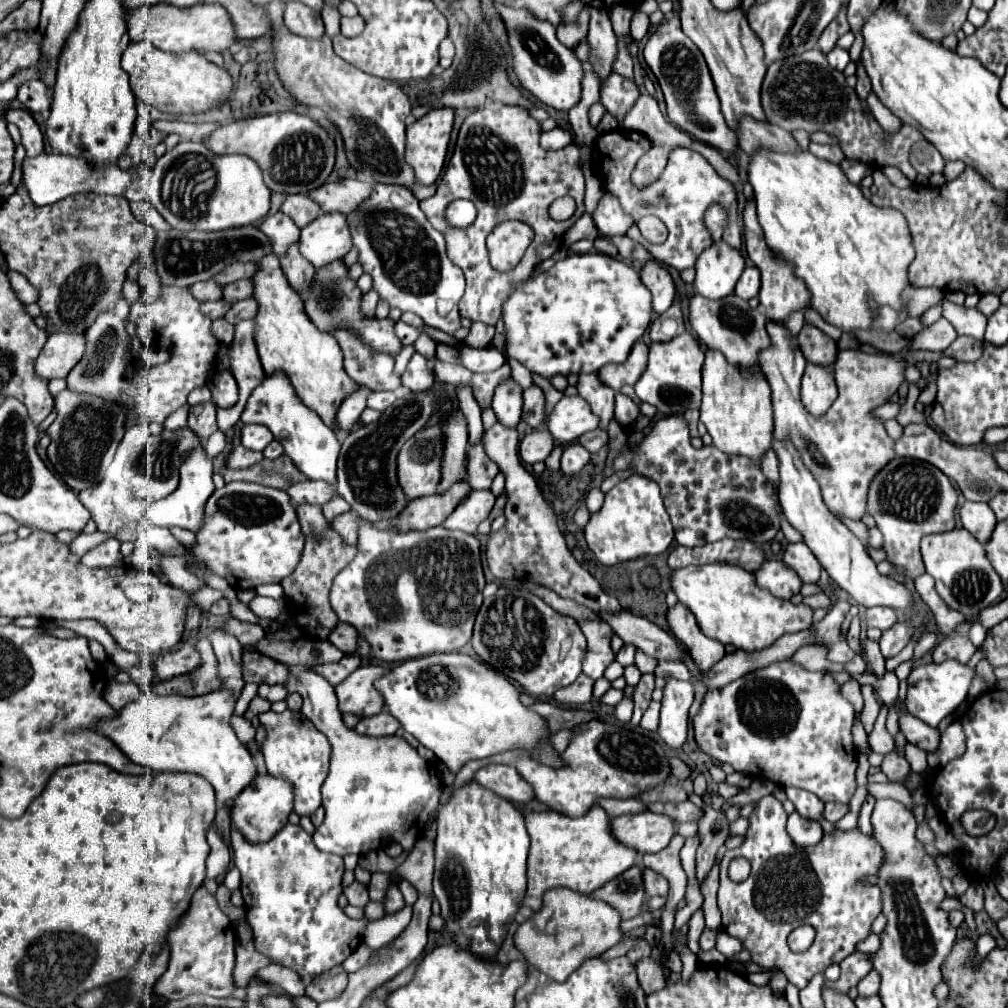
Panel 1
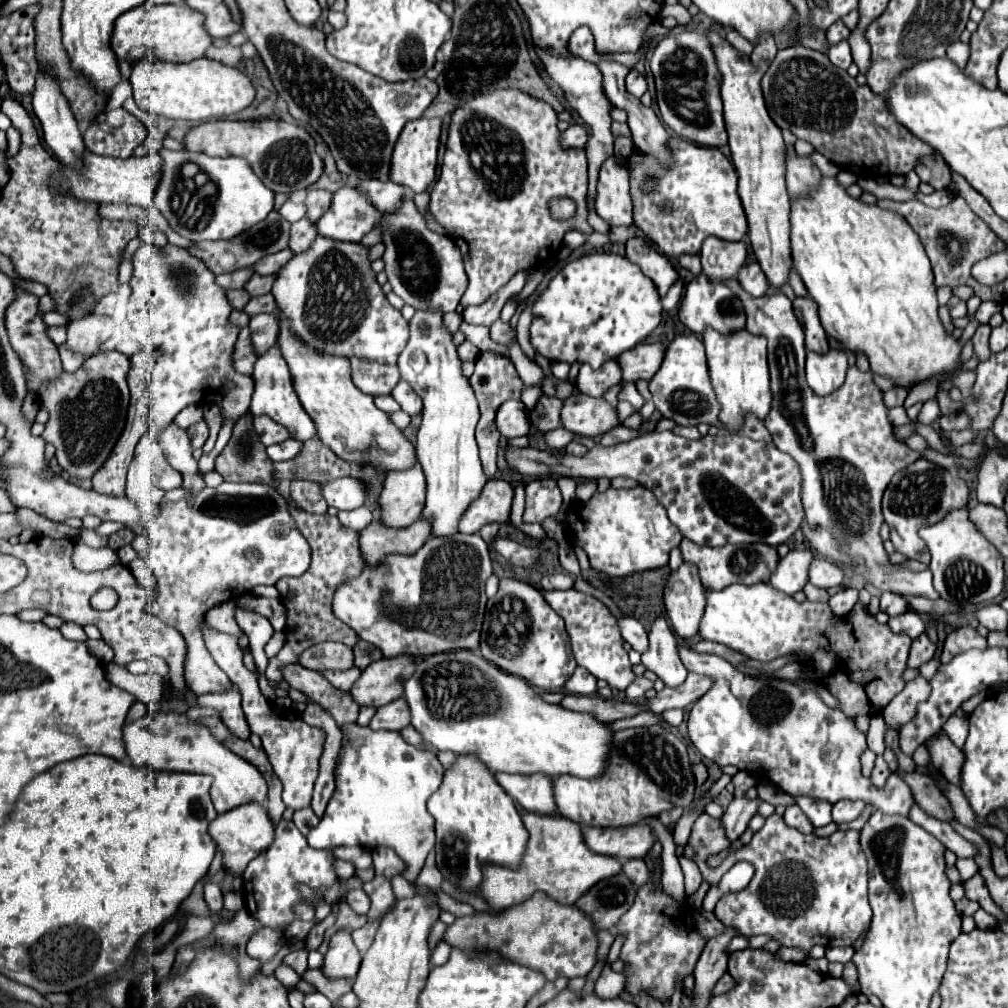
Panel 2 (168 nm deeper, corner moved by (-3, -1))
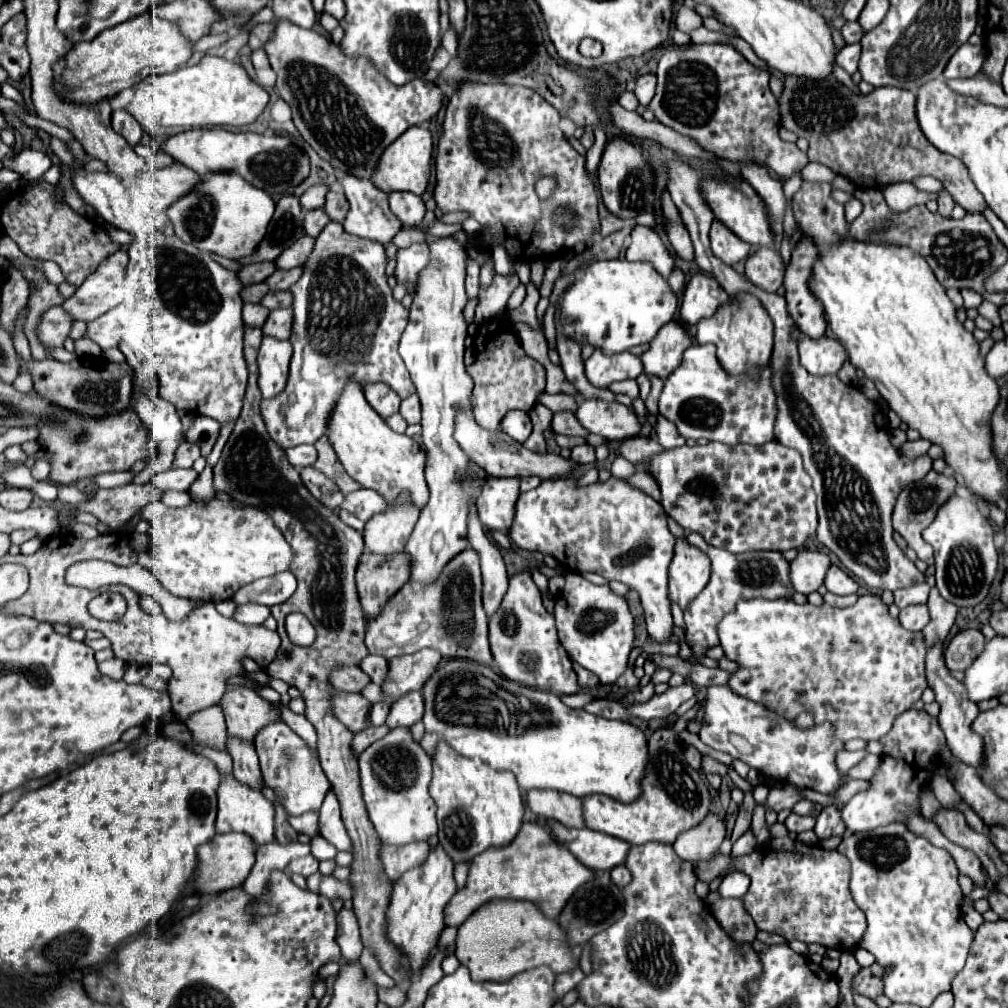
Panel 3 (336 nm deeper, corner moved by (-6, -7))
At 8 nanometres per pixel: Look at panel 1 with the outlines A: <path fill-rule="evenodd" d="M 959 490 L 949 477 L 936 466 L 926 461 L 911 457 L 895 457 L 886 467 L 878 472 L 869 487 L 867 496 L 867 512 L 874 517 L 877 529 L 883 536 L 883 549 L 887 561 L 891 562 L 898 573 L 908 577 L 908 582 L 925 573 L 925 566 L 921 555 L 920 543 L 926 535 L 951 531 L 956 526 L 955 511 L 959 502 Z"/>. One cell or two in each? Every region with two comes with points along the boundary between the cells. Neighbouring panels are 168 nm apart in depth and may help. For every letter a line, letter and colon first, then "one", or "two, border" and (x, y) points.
A: one

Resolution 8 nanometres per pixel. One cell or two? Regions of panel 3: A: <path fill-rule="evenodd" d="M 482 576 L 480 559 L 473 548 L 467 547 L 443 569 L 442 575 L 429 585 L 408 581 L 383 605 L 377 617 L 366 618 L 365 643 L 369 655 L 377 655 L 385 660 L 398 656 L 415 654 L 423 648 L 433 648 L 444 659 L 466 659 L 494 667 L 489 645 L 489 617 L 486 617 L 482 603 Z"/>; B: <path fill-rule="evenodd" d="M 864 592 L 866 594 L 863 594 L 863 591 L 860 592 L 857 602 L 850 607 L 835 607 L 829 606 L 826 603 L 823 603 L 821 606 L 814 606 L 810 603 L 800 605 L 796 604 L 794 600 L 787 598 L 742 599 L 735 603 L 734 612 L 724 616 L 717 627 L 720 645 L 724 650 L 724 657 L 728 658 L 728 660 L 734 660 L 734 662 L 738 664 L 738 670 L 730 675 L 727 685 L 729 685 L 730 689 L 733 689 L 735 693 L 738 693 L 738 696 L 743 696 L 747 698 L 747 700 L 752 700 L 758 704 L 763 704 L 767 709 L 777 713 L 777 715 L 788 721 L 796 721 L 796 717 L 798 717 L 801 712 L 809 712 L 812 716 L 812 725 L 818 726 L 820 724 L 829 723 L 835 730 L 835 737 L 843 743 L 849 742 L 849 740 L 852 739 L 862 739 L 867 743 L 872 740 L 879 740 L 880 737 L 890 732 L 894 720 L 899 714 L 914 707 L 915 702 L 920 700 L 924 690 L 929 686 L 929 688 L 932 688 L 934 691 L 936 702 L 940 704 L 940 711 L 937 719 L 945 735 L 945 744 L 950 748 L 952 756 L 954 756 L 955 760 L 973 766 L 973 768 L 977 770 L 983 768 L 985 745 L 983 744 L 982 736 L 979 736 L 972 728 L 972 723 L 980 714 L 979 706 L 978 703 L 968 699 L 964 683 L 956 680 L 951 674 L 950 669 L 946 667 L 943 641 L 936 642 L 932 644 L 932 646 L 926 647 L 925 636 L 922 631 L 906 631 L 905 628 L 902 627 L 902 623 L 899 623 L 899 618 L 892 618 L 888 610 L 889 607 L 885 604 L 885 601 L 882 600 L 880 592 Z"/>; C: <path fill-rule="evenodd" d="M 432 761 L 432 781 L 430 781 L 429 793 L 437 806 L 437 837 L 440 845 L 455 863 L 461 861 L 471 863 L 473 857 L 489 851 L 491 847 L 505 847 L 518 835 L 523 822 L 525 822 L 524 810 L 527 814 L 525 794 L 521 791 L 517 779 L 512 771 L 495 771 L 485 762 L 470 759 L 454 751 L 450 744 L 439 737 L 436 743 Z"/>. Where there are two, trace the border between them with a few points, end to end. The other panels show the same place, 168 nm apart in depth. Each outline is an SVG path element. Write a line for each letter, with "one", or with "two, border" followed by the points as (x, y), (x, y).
A: one
B: two, border (927, 647), (924, 656), (924, 675), (925, 682), (928, 685)
C: one

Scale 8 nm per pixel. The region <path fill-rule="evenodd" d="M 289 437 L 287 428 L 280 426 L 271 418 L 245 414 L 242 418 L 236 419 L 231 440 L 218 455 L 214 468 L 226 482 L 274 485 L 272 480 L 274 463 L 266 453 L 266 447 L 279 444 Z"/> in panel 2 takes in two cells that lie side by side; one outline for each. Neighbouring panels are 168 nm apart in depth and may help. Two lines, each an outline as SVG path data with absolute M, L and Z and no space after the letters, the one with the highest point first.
M251 413L236 419L231 440L218 455L214 468L226 482L274 485L274 480L272 480L274 463L266 453L266 447L262 442L259 442L253 420L254 416Z
M267 416L254 417L253 426L259 442L262 442L264 447L279 444L290 437L287 428Z

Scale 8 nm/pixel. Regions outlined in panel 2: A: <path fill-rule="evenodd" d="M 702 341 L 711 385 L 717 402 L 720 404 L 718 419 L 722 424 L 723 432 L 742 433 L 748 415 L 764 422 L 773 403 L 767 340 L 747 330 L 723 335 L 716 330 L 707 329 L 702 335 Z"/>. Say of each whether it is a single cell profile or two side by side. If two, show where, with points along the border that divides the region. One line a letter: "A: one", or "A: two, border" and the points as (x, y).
A: one

